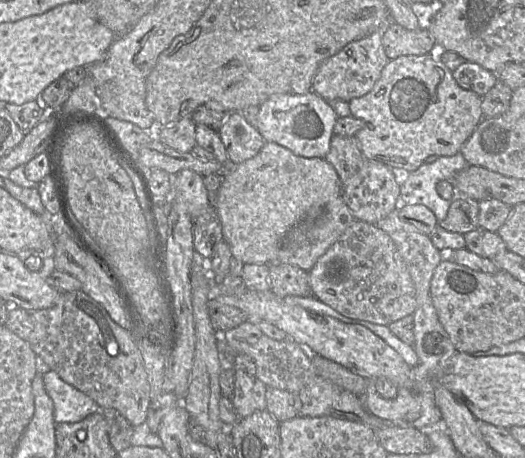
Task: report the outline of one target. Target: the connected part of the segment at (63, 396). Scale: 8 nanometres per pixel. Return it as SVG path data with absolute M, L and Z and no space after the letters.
M55 371L43 374L43 383L54 405L54 421L76 423L101 410L89 396L63 381Z

